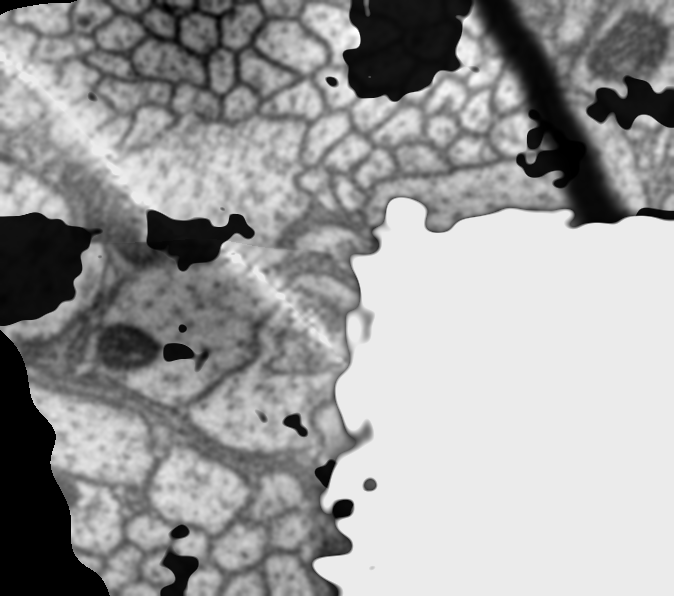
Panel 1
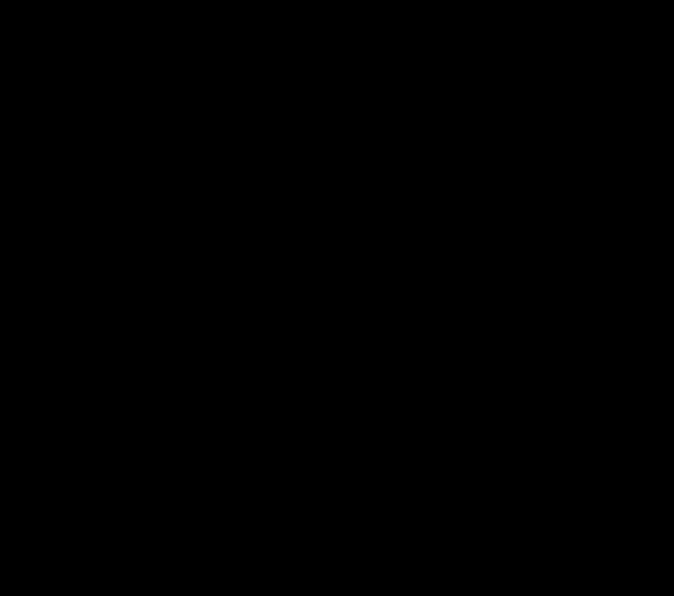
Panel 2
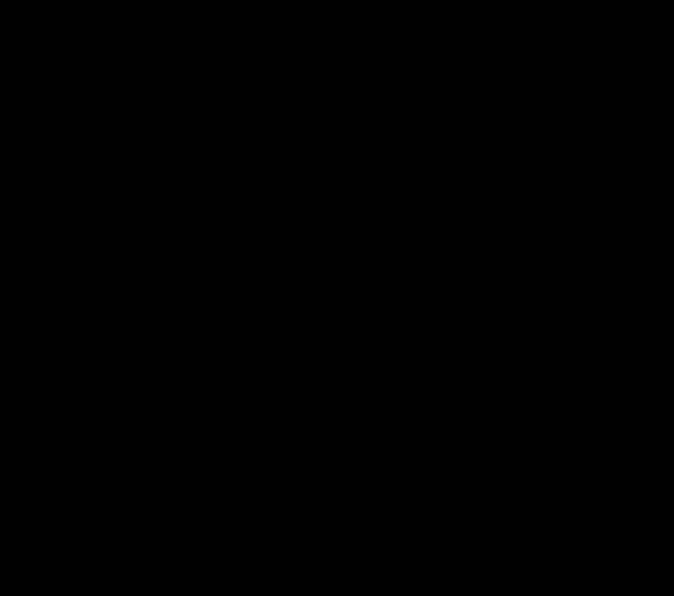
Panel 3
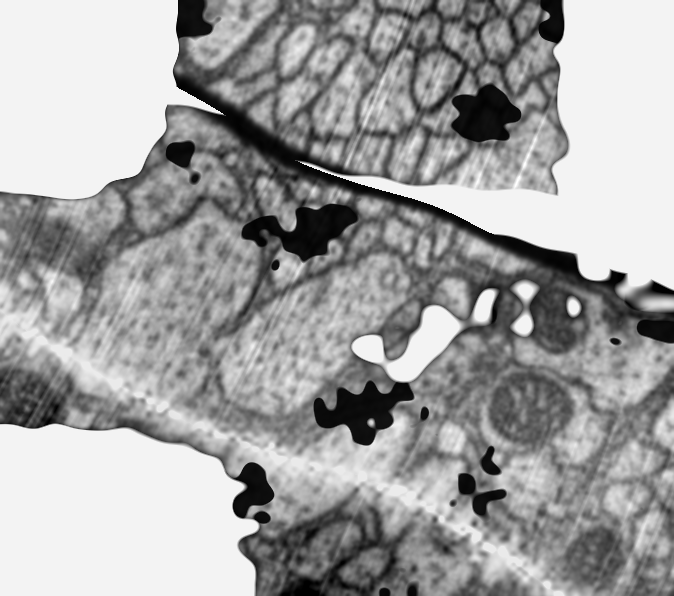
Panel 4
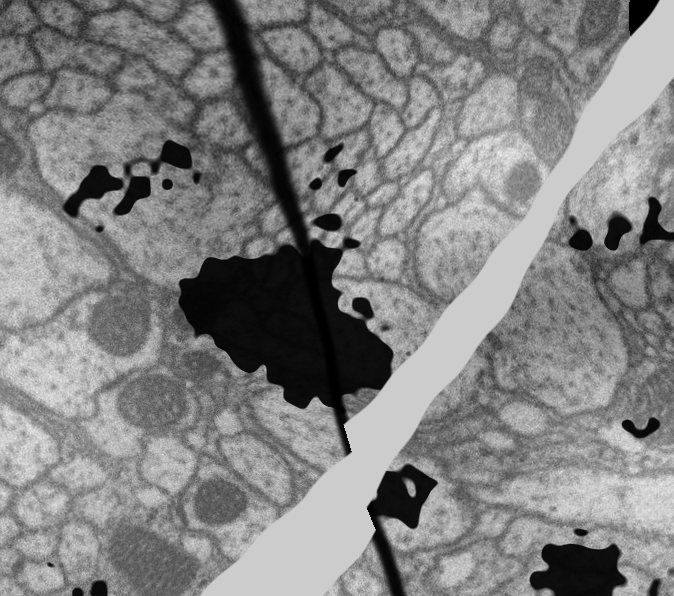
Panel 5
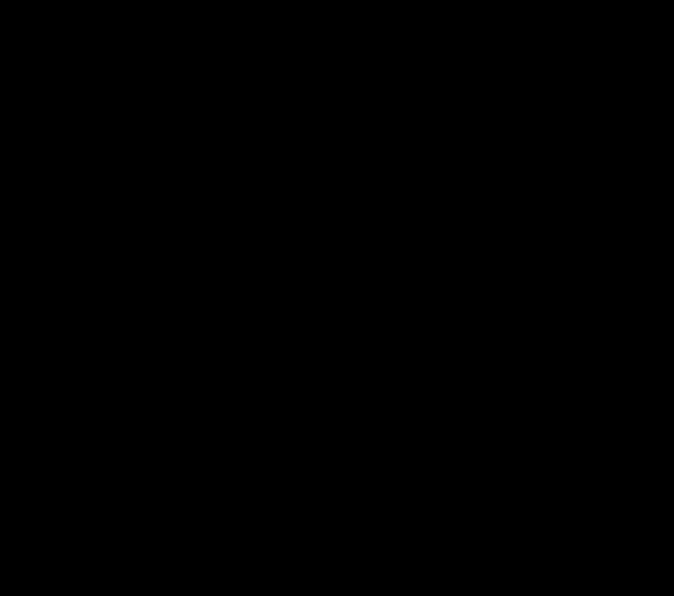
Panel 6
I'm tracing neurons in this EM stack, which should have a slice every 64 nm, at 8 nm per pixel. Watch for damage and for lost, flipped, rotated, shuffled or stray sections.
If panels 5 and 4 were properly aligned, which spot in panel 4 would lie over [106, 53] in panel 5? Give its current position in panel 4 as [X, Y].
[550, 81]

